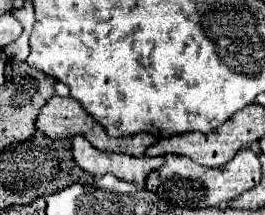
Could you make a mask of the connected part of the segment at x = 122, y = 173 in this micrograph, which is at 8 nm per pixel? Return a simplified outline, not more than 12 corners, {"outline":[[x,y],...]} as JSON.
{"outline":[[73,137],[75,163],[91,173],[111,173],[143,189],[145,175],[163,157],[103,153]]}

